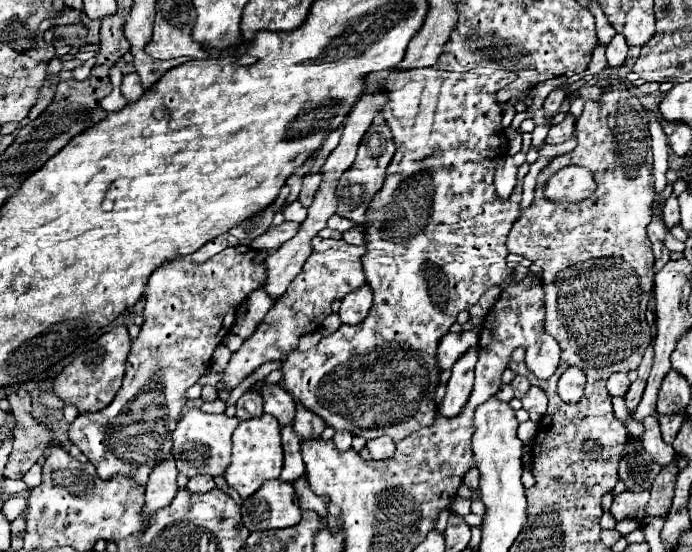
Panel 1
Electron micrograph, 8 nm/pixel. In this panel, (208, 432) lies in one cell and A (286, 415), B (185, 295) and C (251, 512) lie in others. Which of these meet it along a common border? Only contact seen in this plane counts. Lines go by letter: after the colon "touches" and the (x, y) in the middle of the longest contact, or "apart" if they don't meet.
A: apart
B: touches (173, 431)
C: apart

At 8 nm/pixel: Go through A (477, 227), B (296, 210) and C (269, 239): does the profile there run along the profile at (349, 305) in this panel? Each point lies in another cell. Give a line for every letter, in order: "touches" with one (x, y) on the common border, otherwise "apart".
A: touches (362, 320)
B: apart
C: apart

